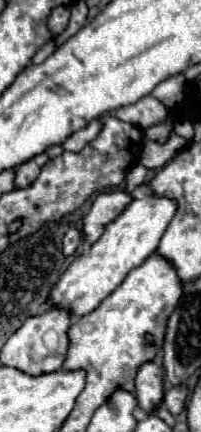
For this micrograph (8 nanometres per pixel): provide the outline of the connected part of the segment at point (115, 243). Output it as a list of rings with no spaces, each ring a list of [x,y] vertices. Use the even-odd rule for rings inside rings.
[[[151,191],[141,199],[133,199],[119,213],[119,217],[105,227],[101,239],[93,243],[85,255],[77,257],[61,275],[61,279],[53,285],[51,289],[53,303],[69,309],[73,315],[79,317],[91,313],[105,297],[109,297],[121,285],[121,281],[127,277],[131,269],[139,267],[149,255],[157,251],[157,245],[175,211],[177,201],[173,201],[171,197],[157,197]]]

